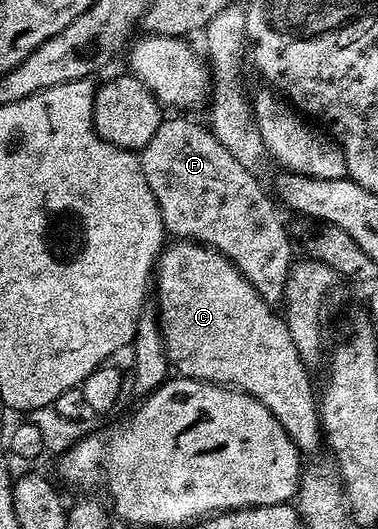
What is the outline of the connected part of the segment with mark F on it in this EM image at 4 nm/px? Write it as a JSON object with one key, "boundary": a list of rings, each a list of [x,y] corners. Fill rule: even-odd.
{"boundary":[[[161,119],[154,138],[150,138],[150,142],[142,149],[142,163],[144,165],[144,173],[146,174],[146,182],[150,186],[152,193],[156,195],[156,201],[158,202],[160,213],[164,219],[165,229],[167,229],[171,235],[173,232],[173,237],[181,240],[199,241],[199,243],[208,245],[209,248],[217,248],[227,260],[236,265],[236,268],[247,277],[266,303],[273,306],[279,305],[284,299],[284,291],[287,290],[287,280],[294,265],[294,258],[292,258],[292,236],[288,233],[288,228],[284,225],[283,218],[280,217],[281,209],[278,207],[277,201],[273,199],[271,195],[268,197],[267,194],[264,193],[263,186],[259,184],[260,180],[257,179],[250,170],[246,170],[246,166],[242,166],[242,164],[226,150],[226,147],[222,146],[221,142],[218,142],[218,138],[216,138],[212,131],[209,131],[203,123],[202,125],[195,124],[192,120]]]}

